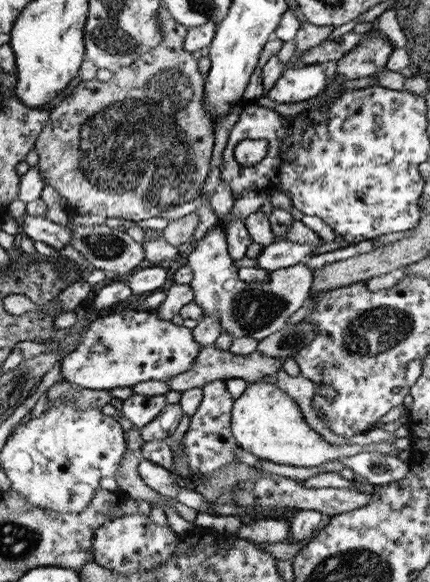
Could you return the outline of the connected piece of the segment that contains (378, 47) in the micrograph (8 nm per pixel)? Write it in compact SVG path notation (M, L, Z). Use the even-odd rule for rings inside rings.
M379 18L373 21L373 27L358 42L355 47L350 49L340 60L337 60L337 72L345 76L345 80L354 80L355 78L374 77L377 84L383 86L386 90L404 91L405 76L402 73L392 74L385 68L385 62L392 54L393 47L387 39L387 36L379 29Z

